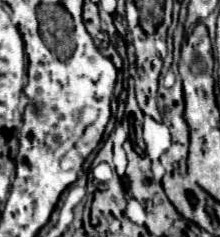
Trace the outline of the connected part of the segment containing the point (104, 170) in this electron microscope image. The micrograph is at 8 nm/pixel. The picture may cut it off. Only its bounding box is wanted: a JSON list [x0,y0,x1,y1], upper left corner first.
[92,162,113,182]

